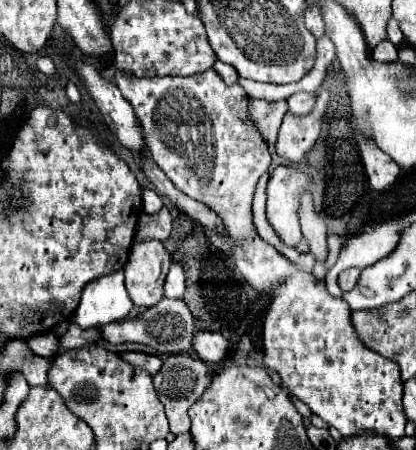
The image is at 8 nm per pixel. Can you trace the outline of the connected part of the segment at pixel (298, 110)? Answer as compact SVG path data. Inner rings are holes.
M300 91L300 93L294 93L292 97L288 97L286 103L288 103L288 111L290 113L294 113L294 115L308 115L314 109L316 95Z

